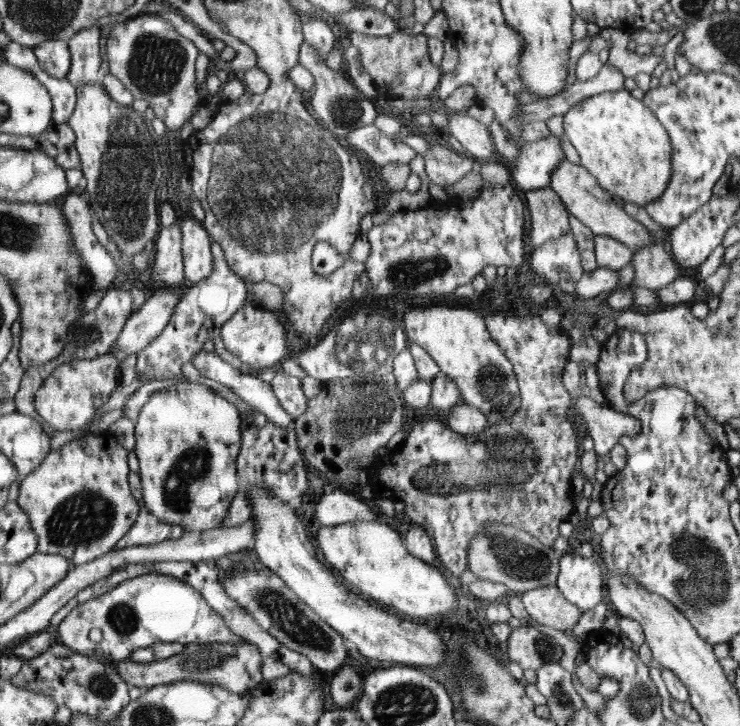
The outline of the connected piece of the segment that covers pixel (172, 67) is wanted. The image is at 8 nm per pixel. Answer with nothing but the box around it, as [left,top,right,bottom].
[106,14,200,132]

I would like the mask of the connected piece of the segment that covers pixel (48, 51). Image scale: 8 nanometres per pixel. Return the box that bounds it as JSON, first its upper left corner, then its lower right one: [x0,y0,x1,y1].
[34,40,72,78]

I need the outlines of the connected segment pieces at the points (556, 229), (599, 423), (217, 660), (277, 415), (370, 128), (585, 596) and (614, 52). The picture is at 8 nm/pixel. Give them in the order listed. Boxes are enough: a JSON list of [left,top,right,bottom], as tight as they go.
[[526,186,571,251],[574,396,641,455],[116,642,267,694],[191,349,295,428],[343,124,417,167],[555,556,604,610],[607,42,664,78]]

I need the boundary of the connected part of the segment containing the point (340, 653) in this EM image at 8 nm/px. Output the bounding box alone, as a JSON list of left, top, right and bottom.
[220,572,346,672]

